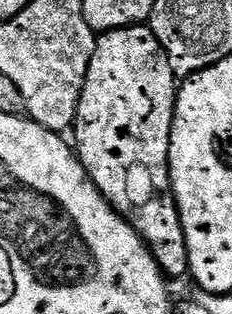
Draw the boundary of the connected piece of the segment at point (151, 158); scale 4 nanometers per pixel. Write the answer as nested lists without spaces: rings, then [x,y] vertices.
[[[148,25],[119,27],[117,31],[103,32],[97,38],[92,60],[86,65],[85,71],[88,72],[82,78],[74,124],[74,150],[80,156],[80,163],[88,170],[97,189],[103,193],[104,200],[147,243],[149,253],[165,276],[172,281],[183,275],[185,278],[189,274],[186,233],[176,208],[172,178],[168,176],[168,150],[172,118],[176,115],[178,76],[170,69],[170,61]]]

